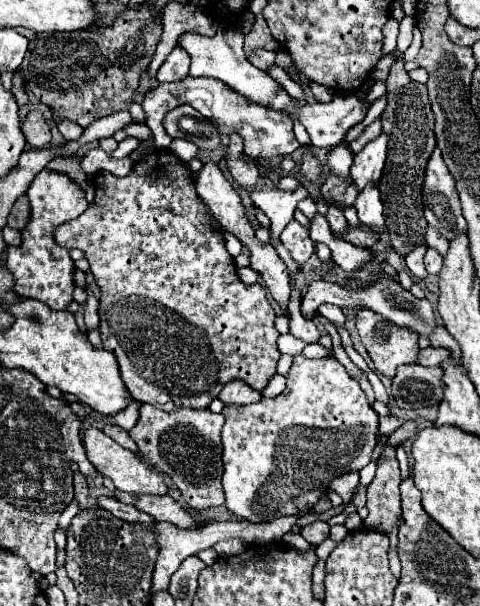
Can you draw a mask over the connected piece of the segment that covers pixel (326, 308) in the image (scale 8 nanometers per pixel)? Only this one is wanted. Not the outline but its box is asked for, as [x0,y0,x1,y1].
[317,303,345,327]

